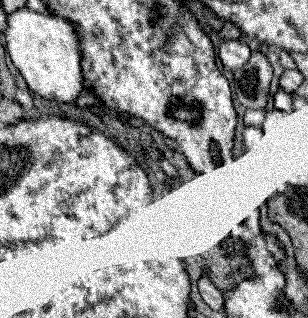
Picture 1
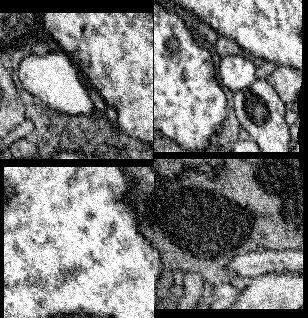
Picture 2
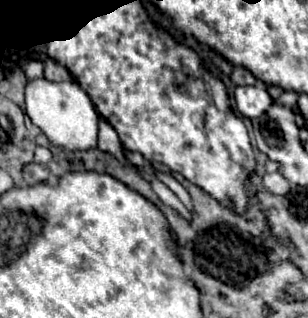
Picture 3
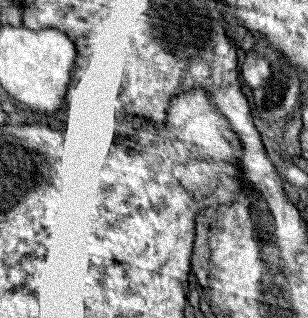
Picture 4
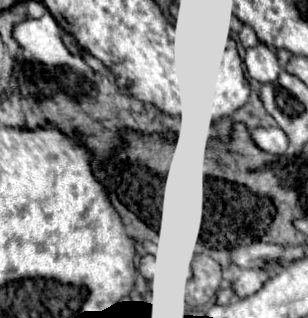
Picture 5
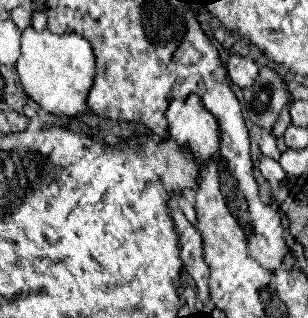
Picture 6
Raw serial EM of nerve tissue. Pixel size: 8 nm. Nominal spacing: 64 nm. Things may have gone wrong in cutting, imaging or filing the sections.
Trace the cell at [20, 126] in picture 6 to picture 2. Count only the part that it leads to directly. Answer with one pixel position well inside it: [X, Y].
[22, 149]

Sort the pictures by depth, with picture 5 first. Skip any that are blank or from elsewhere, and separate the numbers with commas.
5, 2, 3, 1, 6, 4

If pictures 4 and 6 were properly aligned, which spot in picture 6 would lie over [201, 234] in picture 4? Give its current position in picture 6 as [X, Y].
[183, 231]

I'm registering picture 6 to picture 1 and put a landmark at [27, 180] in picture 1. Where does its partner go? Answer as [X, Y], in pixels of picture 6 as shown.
[34, 196]

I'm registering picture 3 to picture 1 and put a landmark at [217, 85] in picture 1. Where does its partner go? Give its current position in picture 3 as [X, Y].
[237, 128]

